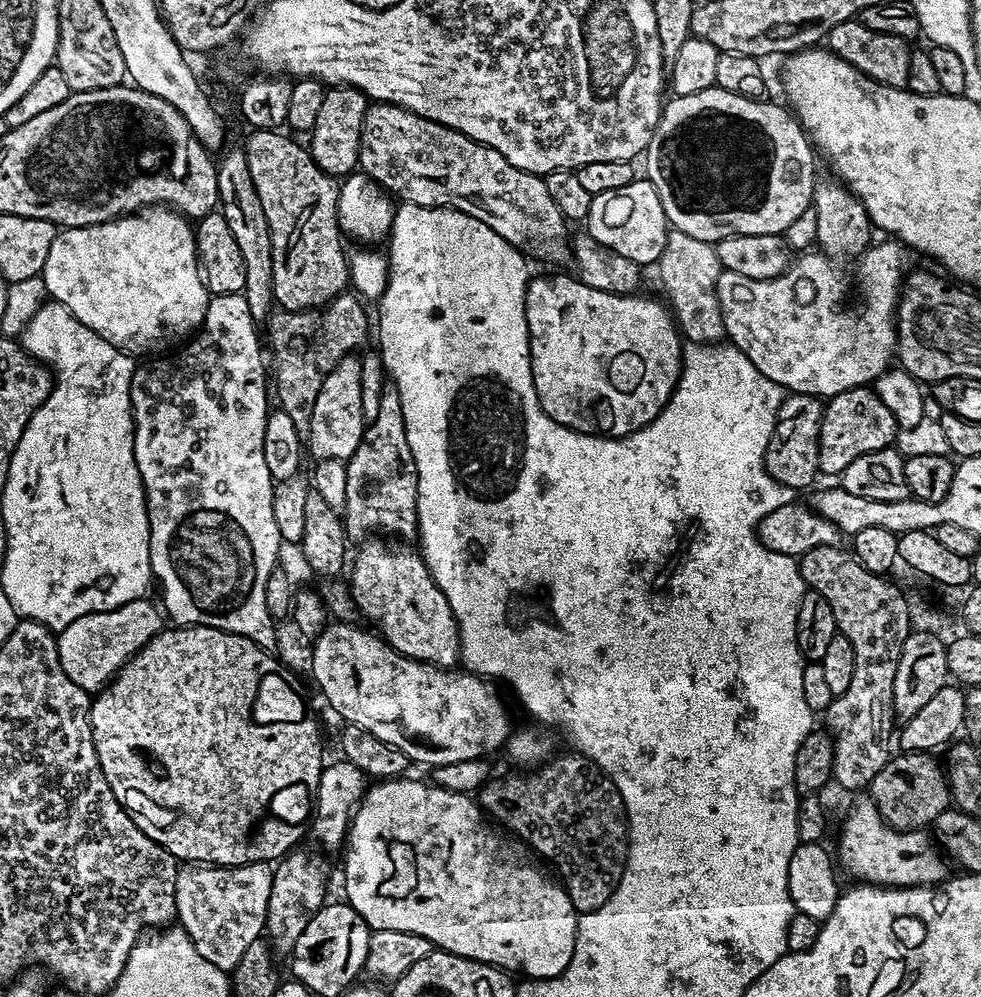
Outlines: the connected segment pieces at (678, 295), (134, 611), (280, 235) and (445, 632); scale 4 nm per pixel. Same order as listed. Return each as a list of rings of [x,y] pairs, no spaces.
[[[675,230],[669,231],[666,238],[666,250],[662,250],[658,261],[660,268],[660,284],[668,295],[667,307],[670,309],[680,335],[690,344],[718,344],[725,339],[726,333],[722,322],[722,310],[718,302],[718,278],[722,271],[718,262],[718,254],[715,247],[698,238],[690,238],[690,234],[682,234]]]
[[[141,598],[114,610],[91,612],[82,618],[74,618],[70,626],[59,629],[56,638],[58,662],[62,662],[66,678],[70,678],[74,686],[82,686],[82,690],[89,694],[107,688],[128,659],[165,627],[165,617],[157,605],[156,608],[148,598]]]
[[[257,128],[247,133],[248,141],[242,144],[244,153],[246,154],[246,162],[250,166],[250,178],[254,178],[254,190],[258,190],[258,202],[262,202],[262,211],[266,213],[266,222],[270,222],[270,242],[272,243],[272,253],[274,254],[274,274],[272,275],[272,299],[285,312],[304,312],[308,308],[323,308],[329,300],[341,295],[349,287],[348,278],[348,256],[344,252],[344,244],[342,241],[341,228],[339,226],[339,216],[336,207],[339,205],[340,184],[337,177],[326,174],[314,162],[311,151],[307,147],[304,148],[293,138],[287,131],[262,130]]]
[[[368,538],[359,545],[356,561],[351,561],[352,588],[350,595],[355,611],[369,620],[371,627],[398,654],[411,660],[420,660],[423,664],[432,664],[436,668],[455,669],[461,663],[460,627],[456,624],[454,614],[450,610],[450,602],[446,602],[446,594],[438,590],[430,570],[424,565],[424,557],[415,547],[403,548],[403,543],[389,542],[384,538]]]

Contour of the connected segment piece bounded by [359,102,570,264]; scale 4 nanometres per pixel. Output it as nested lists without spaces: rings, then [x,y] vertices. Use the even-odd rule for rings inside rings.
[[[369,103],[362,122],[359,167],[393,197],[401,196],[401,201],[423,208],[457,208],[462,214],[470,214],[470,218],[478,218],[478,222],[486,222],[490,230],[502,234],[506,242],[525,254],[531,253],[533,257],[536,255],[538,259],[549,260],[552,264],[562,263],[567,256],[569,259],[569,225],[562,210],[554,206],[554,198],[550,198],[550,190],[546,190],[544,177],[518,170],[518,166],[510,166],[498,150],[479,144],[466,134],[455,132],[430,118],[422,118],[410,110],[399,108],[397,104]]]

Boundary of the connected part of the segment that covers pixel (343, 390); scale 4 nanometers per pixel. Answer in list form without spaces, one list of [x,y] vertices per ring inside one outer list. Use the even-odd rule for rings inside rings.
[[[344,356],[334,370],[326,374],[318,398],[314,398],[314,414],[310,414],[310,426],[306,433],[306,452],[313,461],[343,460],[347,462],[358,450],[365,430],[362,414],[362,366],[360,356]]]

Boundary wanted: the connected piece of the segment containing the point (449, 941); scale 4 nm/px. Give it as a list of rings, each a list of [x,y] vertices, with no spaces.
[[[397,778],[373,783],[365,791],[359,804],[356,805],[352,813],[352,823],[348,826],[348,835],[346,837],[348,853],[344,856],[343,899],[367,922],[369,929],[406,930],[406,934],[422,934],[422,938],[426,938],[441,952],[452,952],[455,956],[461,956],[467,960],[477,960],[483,964],[492,964],[495,968],[499,968],[509,974],[521,972],[521,977],[531,978],[535,981],[549,980],[555,976],[560,976],[562,970],[566,970],[566,966],[570,966],[570,958],[574,954],[574,946],[576,945],[578,913],[575,906],[572,905],[568,891],[557,883],[555,879],[552,881],[535,864],[537,861],[524,841],[517,840],[515,836],[507,831],[489,823],[479,803],[469,793],[446,790],[440,787],[439,784],[429,782],[427,779],[425,779],[426,781],[408,779]]]

